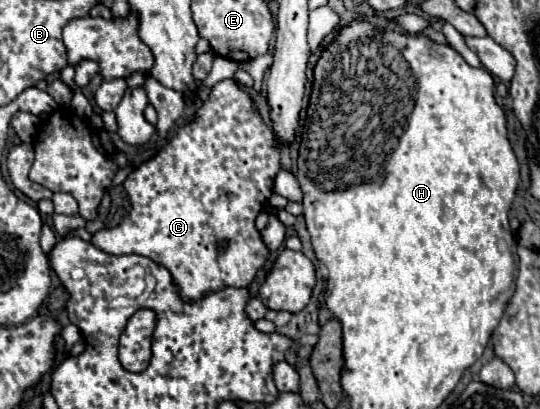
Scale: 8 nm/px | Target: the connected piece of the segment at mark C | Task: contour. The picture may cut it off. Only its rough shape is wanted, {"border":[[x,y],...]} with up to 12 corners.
{"border":[[218,82],[92,234],[184,300],[250,286],[280,148]]}

